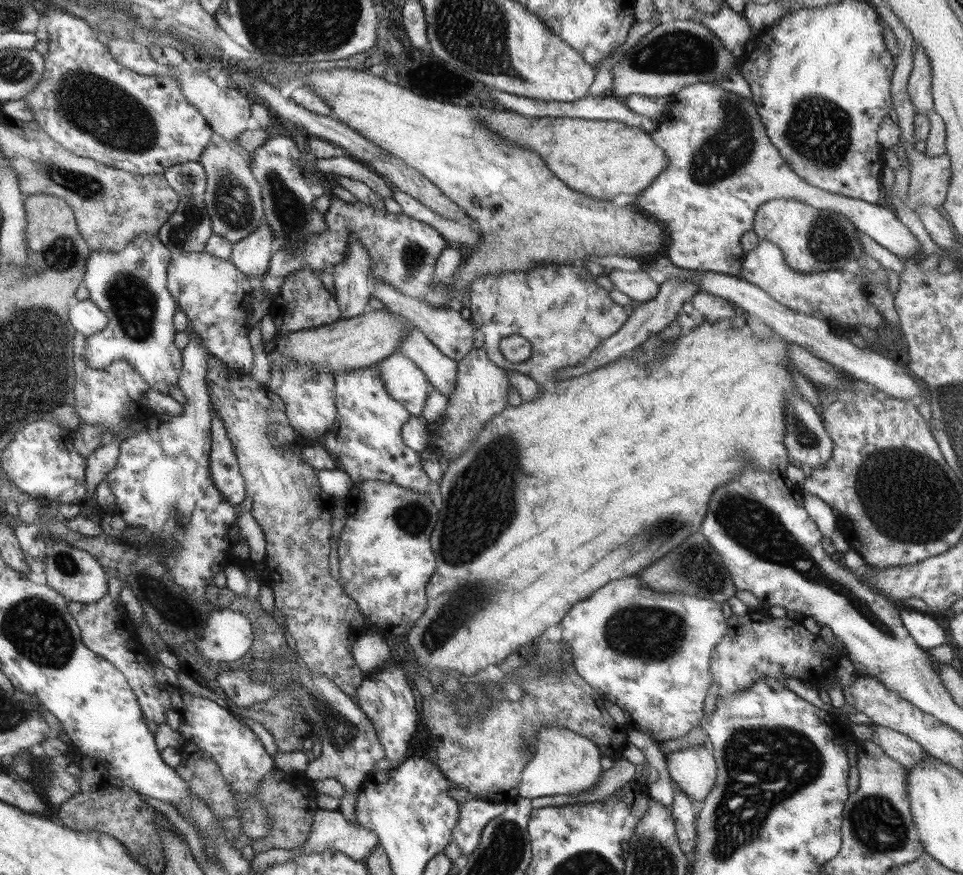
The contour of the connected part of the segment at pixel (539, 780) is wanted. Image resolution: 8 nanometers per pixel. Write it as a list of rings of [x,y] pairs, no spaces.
[[[543,726],[537,732],[536,751],[522,771],[519,797],[576,796],[593,790],[602,776],[602,757],[596,744],[584,737],[560,726]]]

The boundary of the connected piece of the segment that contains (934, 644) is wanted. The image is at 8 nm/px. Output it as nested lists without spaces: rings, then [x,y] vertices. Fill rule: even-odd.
[[[912,608],[900,610],[900,621],[908,630],[917,646],[926,652],[946,644],[946,630],[929,612],[917,611]]]

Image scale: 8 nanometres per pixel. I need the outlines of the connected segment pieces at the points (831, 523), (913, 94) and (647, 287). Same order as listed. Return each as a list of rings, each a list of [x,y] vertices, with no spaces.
[[[803,491],[802,495],[804,508],[810,518],[817,524],[820,532],[834,543],[838,551],[845,554],[850,549],[850,545],[845,539],[842,529],[839,529],[840,521],[834,515],[833,508],[811,492]]]
[[[918,44],[918,51],[913,55],[913,67],[907,84],[907,91],[915,104],[917,114],[935,110],[931,93],[931,78],[930,61],[924,49]]]
[[[611,270],[607,277],[612,282],[614,289],[620,290],[638,303],[652,300],[658,294],[661,285],[642,270],[638,272]]]

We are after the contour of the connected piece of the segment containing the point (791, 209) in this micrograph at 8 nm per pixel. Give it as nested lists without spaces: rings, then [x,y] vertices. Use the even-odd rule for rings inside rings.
[[[775,199],[764,203],[756,211],[753,230],[759,240],[769,240],[778,246],[783,252],[788,267],[796,273],[811,274],[849,268],[864,252],[857,235],[859,230],[849,221],[847,216],[842,216],[837,212],[816,210],[800,201]]]

